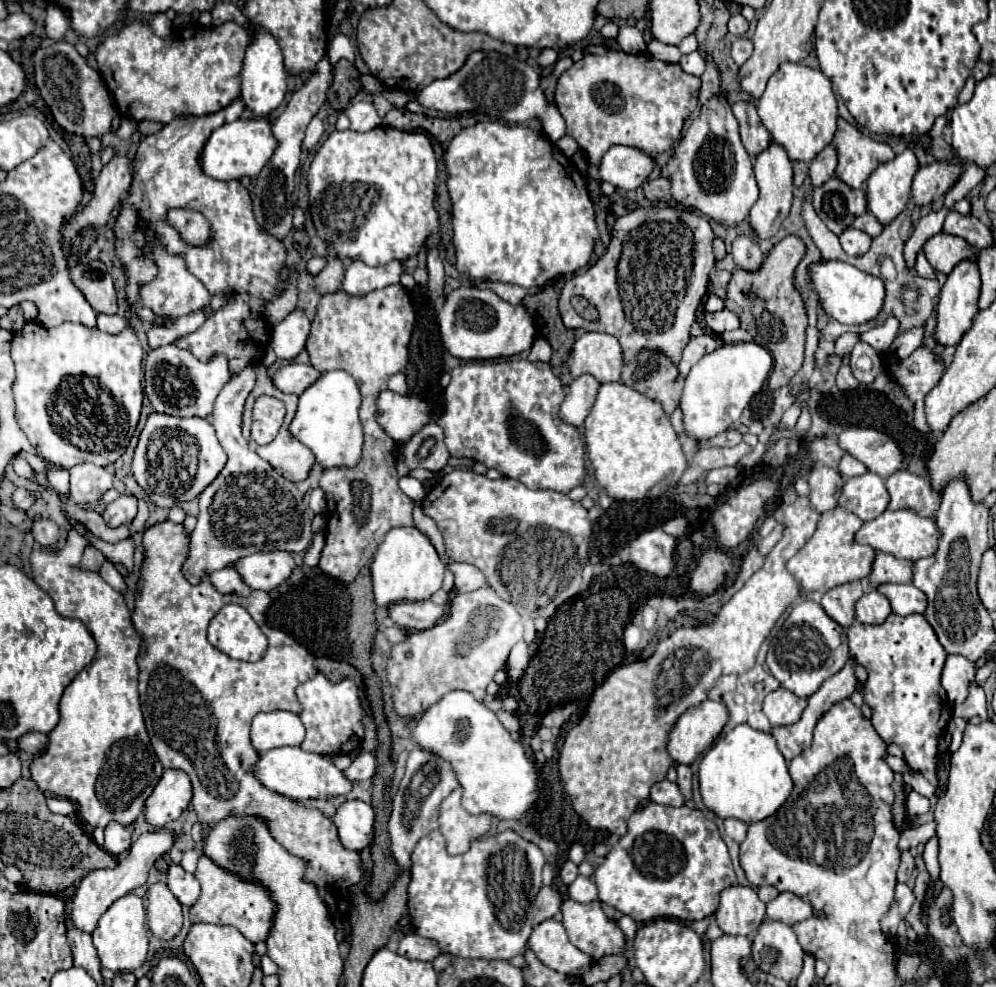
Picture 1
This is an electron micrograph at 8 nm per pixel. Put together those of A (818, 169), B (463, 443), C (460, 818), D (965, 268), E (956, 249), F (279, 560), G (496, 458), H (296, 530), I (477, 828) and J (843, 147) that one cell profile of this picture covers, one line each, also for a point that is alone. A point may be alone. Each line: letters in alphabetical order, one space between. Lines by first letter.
A
B G
C I
D
E
F
H
J

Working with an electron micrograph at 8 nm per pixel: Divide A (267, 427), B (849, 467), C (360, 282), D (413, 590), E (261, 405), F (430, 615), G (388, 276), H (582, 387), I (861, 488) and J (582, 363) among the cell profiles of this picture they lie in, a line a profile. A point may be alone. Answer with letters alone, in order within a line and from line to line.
A E
B
C G
D
F
H
I
J

